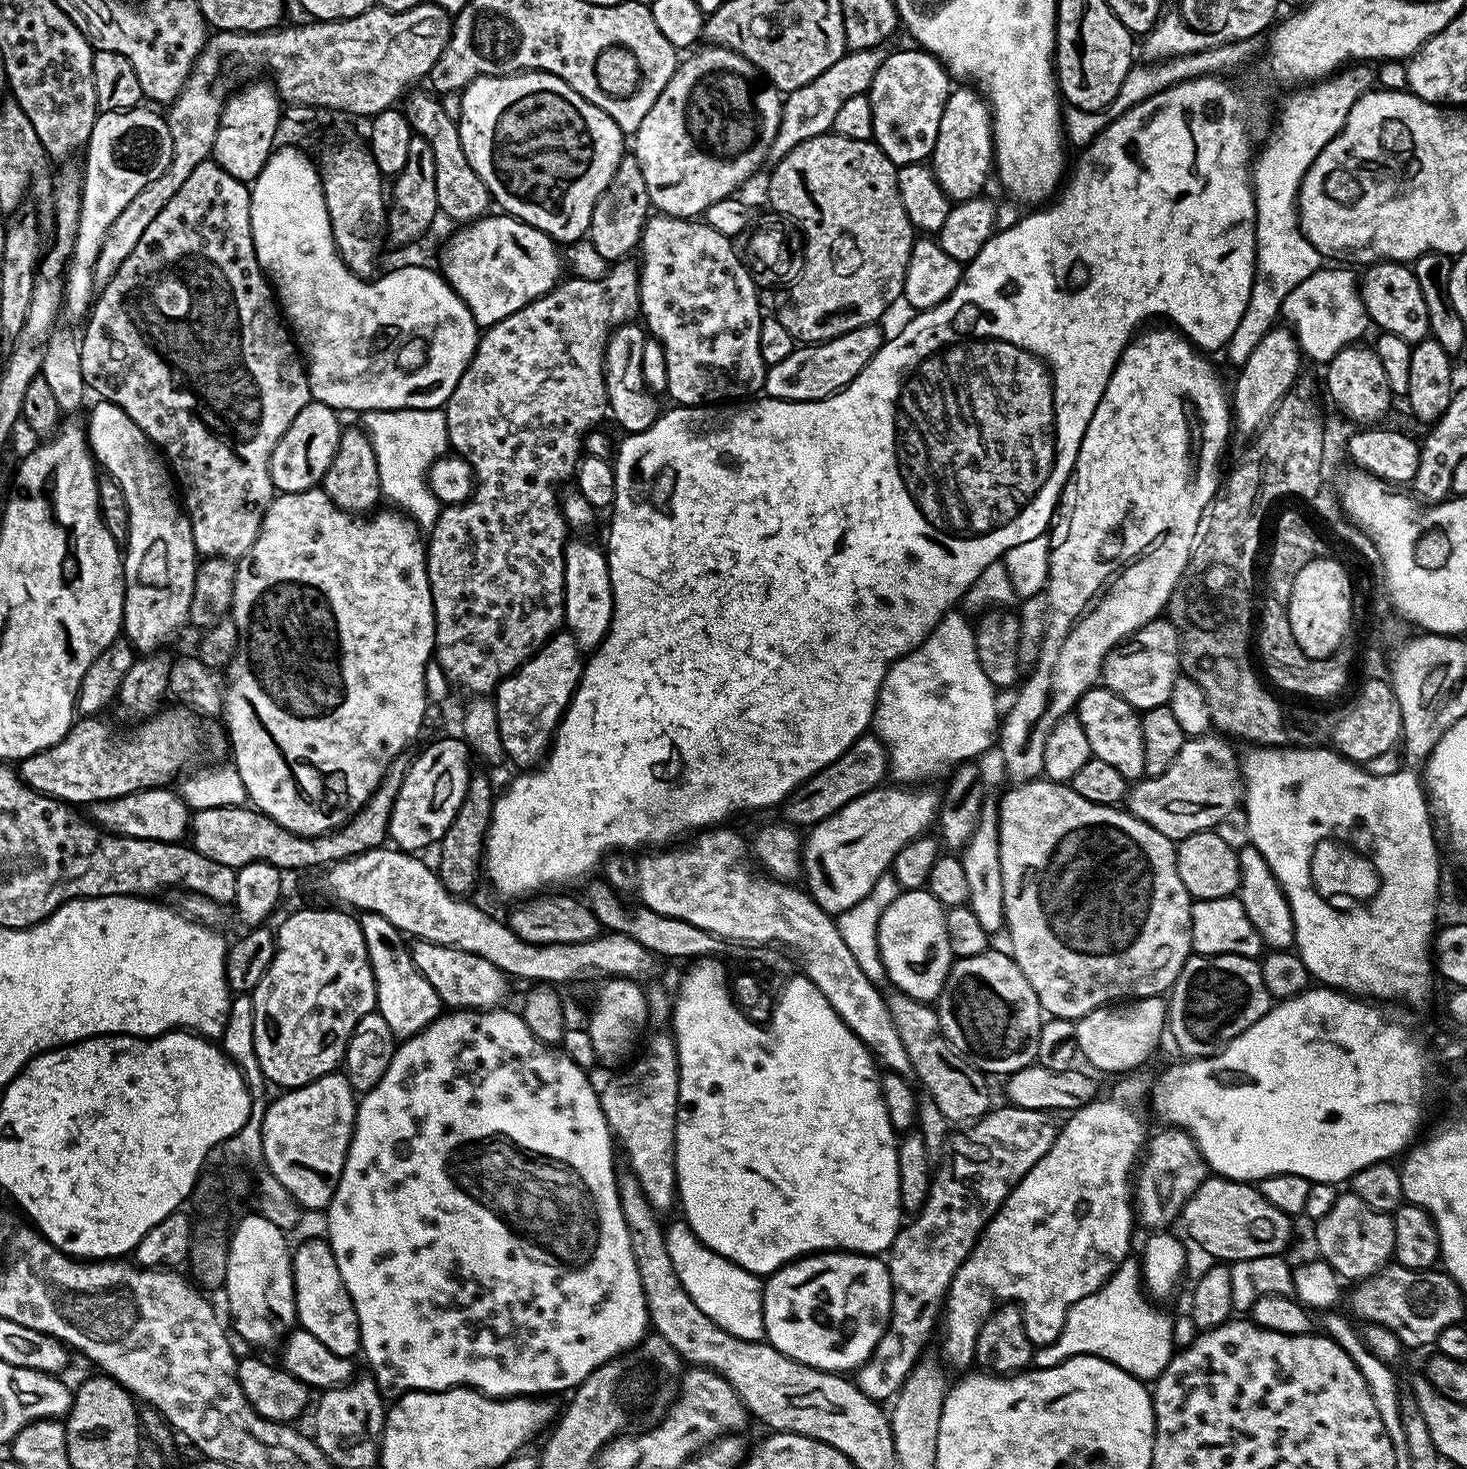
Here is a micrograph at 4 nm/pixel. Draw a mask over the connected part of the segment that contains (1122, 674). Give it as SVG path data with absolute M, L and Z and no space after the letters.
M1152 620L1109 652L1102 669L1103 687L1130 702L1130 706L1137 710L1165 707L1171 701L1177 680L1182 676L1180 656L1182 660L1180 635L1171 620Z

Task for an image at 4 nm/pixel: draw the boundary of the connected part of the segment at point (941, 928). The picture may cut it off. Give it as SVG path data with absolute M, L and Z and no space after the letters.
M927 887L901 891L900 895L894 898L894 902L886 906L886 914L882 914L878 922L878 950L884 963L887 983L892 983L891 987L895 991L902 992L915 1000L939 1001L940 991L944 989L948 972L954 963L950 938L946 938L945 911L945 905L940 904L938 898L934 898L934 894L928 892Z

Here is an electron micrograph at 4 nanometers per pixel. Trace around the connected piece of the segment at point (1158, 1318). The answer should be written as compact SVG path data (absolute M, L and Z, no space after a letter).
M1135 1259L1124 1260L1112 1272L1112 1276L1096 1292L1074 1302L1066 1314L1062 1334L1054 1342L1037 1347L1034 1352L1034 1364L1038 1368L1053 1368L1071 1356L1097 1356L1135 1376L1138 1380L1155 1382L1166 1370L1174 1355L1172 1348L1172 1320L1146 1295L1142 1287L1141 1265Z

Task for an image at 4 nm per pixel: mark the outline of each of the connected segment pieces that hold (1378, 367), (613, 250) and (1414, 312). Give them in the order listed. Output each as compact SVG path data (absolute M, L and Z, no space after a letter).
M1357 342L1348 345L1348 347L1338 350L1338 354L1334 354L1334 358L1328 361L1324 376L1324 384L1328 387L1328 392L1332 395L1332 400L1349 416L1352 420L1357 420L1357 425L1372 426L1380 420L1392 408L1394 397L1390 390L1390 382L1386 382L1386 370L1382 370L1382 362L1378 362L1378 354L1375 347L1368 346L1363 348L1363 343Z
M625 153L614 178L611 179L610 186L595 203L587 237L598 254L606 258L609 264L623 261L627 257L625 255L639 245L651 208L640 164L633 153Z
M1377 262L1367 269L1368 272L1359 281L1360 297L1364 299L1364 305L1368 311L1369 321L1377 324L1377 329L1398 334L1407 344L1417 344L1419 340L1429 339L1428 315L1426 314L1426 302L1422 298L1422 286L1418 286L1418 278L1415 271L1404 262Z

